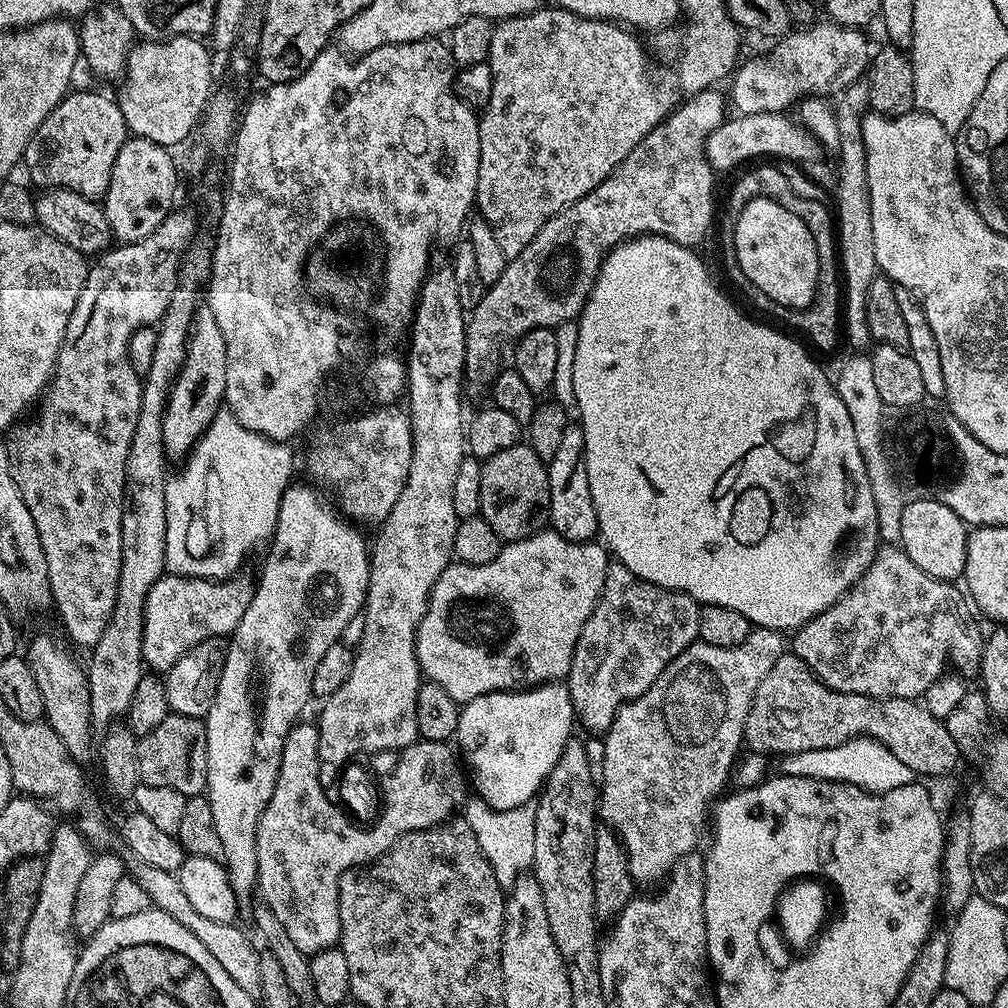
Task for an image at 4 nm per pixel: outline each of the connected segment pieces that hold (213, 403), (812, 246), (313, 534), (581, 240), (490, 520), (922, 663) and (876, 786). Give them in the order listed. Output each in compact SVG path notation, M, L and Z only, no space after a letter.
M207 306L196 309L196 319L192 321L192 332L188 335L188 353L182 362L180 372L172 383L168 395L168 405L162 418L162 442L165 453L177 462L183 461L195 444L200 441L200 435L214 422L214 418L222 411L224 395L226 394L226 337L218 330L218 322Z
M754 198L743 207L734 226L734 250L742 273L774 304L789 310L812 304L820 273L820 245L798 214L790 214L786 206L770 198Z
M289 486L282 494L278 518L276 519L276 528L272 531L270 543L267 545L267 548L269 547L268 557L264 560L264 569L260 572L260 581L258 579L255 581L252 589L252 597L250 598L250 606L246 606L246 614L242 614L238 626L232 631L232 635L227 641L218 690L214 694L214 702L210 706L210 710L204 720L204 725L206 726L206 754L208 755L208 787L206 795L210 802L210 810L214 814L214 830L218 830L218 839L222 842L222 850L224 851L223 863L228 869L230 886L236 895L236 903L240 906L248 903L248 905L251 905L253 903L252 892L254 896L258 888L256 882L258 878L256 831L258 830L258 822L268 805L268 799L274 794L274 786L278 782L278 770L280 769L280 762L282 760L282 746L286 742L286 738L290 734L292 727L301 719L300 711L307 706L308 700L311 701L313 699L312 679L314 678L314 670L318 667L318 662L321 660L322 654L326 654L326 650L330 650L330 646L338 643L341 637L343 637L340 635L347 630L348 623L355 616L357 619L361 615L364 607L364 599L368 593L369 541L367 539L364 541L364 536L360 533L363 531L359 527L349 523L334 507L333 501L319 487L311 487L296 488L296 486Z
M716 90L697 92L685 100L688 101L673 108L661 124L654 126L654 130L650 130L650 134L646 134L646 138L642 138L642 142L638 142L638 146L626 154L622 163L598 187L590 190L590 194L550 218L550 222L538 230L534 242L530 242L522 254L509 259L506 270L502 270L502 278L485 287L484 297L476 308L471 309L470 319L464 329L464 375L469 381L482 379L501 363L500 347L507 340L515 342L535 328L555 330L562 323L575 321L592 292L608 249L615 248L631 237L646 235L665 236L679 244L696 246L707 234L708 227L713 227L712 191L716 188L718 176L704 155L704 141L714 130L718 130L718 126L724 124L726 100Z
M521 442L510 446L510 450L502 450L494 454L489 460L481 463L482 470L482 502L480 503L480 515L498 534L501 541L511 542L524 540L527 536L541 531L549 523L548 511L550 510L550 482L548 481L548 466L538 454L534 452L527 442Z
M884 544L876 549L874 562L870 562L866 574L862 574L860 581L858 581L841 600L834 602L834 606L822 610L822 614L810 618L810 622L806 622L801 628L795 629L794 635L791 637L793 640L790 640L791 655L797 656L808 668L812 669L813 674L816 675L821 682L826 686L830 686L836 692L849 692L850 694L873 696L879 700L885 700L886 698L916 700L917 698L923 697L925 690L927 690L939 676L945 675L947 668L944 667L947 666L948 660L956 667L953 669L955 669L959 675L965 678L971 678L971 676L972 678L979 677L985 633L983 631L980 632L979 622L972 617L974 608L970 603L969 597L965 595L961 589L960 593L956 587L957 585L951 580L930 578L930 574L926 574L926 570L918 570L918 566L914 566L914 562L910 562L910 558L904 552L903 548L895 544Z
M859 736L856 740L842 742L842 746L834 746L826 750L806 750L805 752L795 752L793 756L783 757L779 761L779 771L786 776L805 776L815 780L839 780L842 784L853 784L859 788L865 788L868 792L885 792L894 790L898 786L906 786L913 783L914 774L910 766L905 766L903 762L898 762L882 742L871 740L869 736Z

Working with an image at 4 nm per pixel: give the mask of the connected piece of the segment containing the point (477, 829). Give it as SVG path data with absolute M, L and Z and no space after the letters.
M479 798L469 799L463 805L462 818L470 826L486 862L490 862L490 870L494 870L494 878L498 878L501 886L512 885L518 877L525 875L531 869L534 858L535 817L535 803L523 804L505 812L488 807L488 803Z

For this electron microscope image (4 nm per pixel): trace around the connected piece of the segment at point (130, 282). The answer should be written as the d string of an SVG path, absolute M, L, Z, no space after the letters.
M179 208L169 212L167 218L162 222L162 226L158 226L158 230L146 234L146 238L133 244L109 247L93 259L96 261L91 261L88 276L84 280L82 290L78 294L78 302L74 306L74 314L66 326L66 334L62 346L58 350L56 367L51 381L39 401L40 413L37 414L36 420L30 421L31 419L29 419L27 422L21 423L11 433L11 435L13 434L12 441L7 441L6 444L8 461L12 467L12 477L22 494L22 502L26 502L26 506L30 510L30 518L34 518L34 526L38 526L38 534L44 544L48 581L55 611L60 611L60 620L64 623L69 638L74 643L81 644L84 650L90 650L98 642L98 638L102 638L102 630L106 630L106 622L110 622L110 614L114 610L114 602L118 596L118 574L122 568L122 510L124 509L126 458L130 454L130 438L134 438L134 426L138 426L138 410L142 406L142 376L141 373L134 370L128 357L130 338L140 328L155 325L166 314L166 306L170 306L170 294L174 294L180 259L183 258L185 250L198 235L197 213L195 216L190 209Z

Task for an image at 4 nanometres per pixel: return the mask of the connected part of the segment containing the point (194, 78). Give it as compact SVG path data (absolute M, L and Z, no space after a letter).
M175 36L169 40L141 39L133 43L118 95L129 133L167 149L184 139L187 141L197 131L204 110L214 95L211 54L209 45L194 36Z

